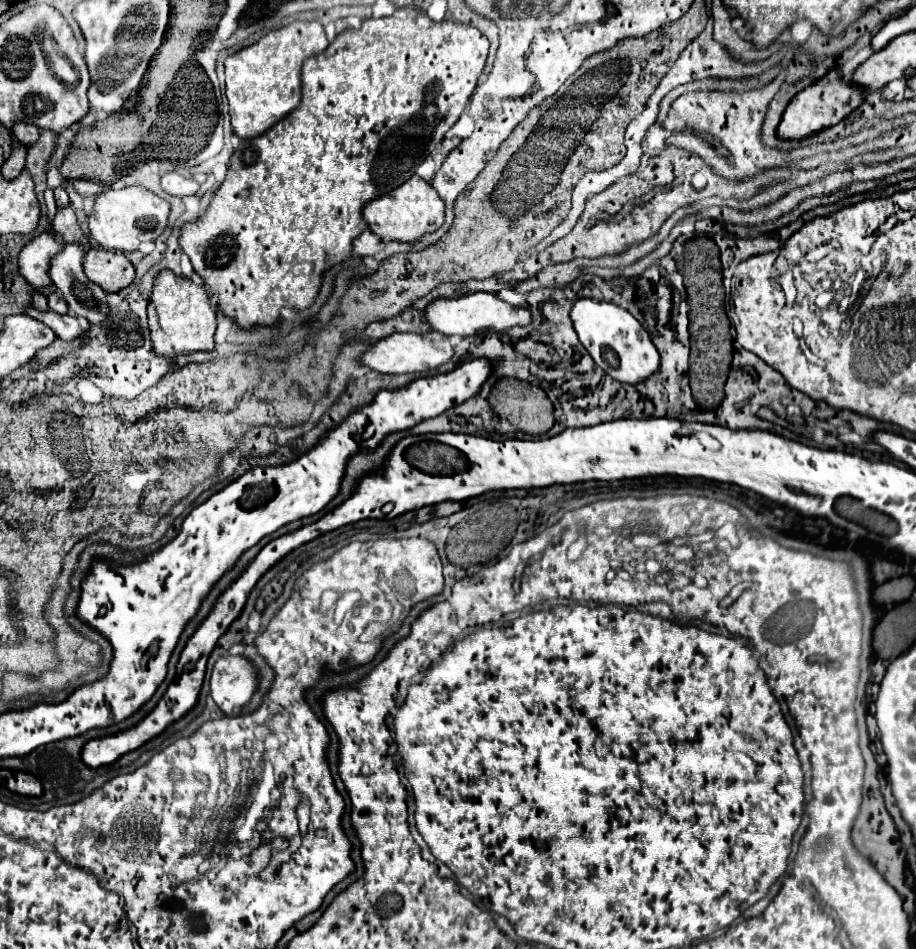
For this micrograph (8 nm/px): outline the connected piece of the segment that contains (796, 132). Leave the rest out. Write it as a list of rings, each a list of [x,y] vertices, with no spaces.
[[[830,70],[822,80],[818,80],[816,84],[808,86],[804,92],[798,92],[792,98],[776,132],[778,132],[780,140],[804,140],[808,136],[814,136],[820,130],[842,122],[852,110],[856,110],[860,106],[862,96],[864,96],[864,92],[860,88],[846,84],[844,80],[840,80],[840,76],[834,70]]]

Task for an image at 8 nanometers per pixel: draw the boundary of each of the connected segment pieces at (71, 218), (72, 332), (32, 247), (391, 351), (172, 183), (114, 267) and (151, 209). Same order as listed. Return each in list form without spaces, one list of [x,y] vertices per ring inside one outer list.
[[[68,206],[68,208],[64,208],[64,210],[58,210],[56,216],[54,216],[52,226],[54,226],[54,230],[62,236],[64,242],[72,242],[72,244],[74,244],[74,242],[80,242],[82,248],[84,248],[84,252],[86,252],[86,248],[90,246],[90,240],[88,240],[86,234],[82,232],[82,228],[80,228],[80,224],[78,224],[78,220],[76,220],[76,214],[74,214],[72,206]]]
[[[28,308],[26,314],[32,316],[32,318],[36,318],[36,320],[40,320],[40,322],[44,322],[46,326],[50,326],[56,332],[56,336],[60,340],[64,340],[64,342],[88,340],[86,330],[82,330],[80,324],[78,324],[78,320],[72,318],[72,316],[62,316],[62,314],[56,314],[52,310],[48,310],[48,312],[36,312],[34,308]]]
[[[42,232],[34,236],[18,254],[18,270],[20,276],[34,288],[40,290],[44,286],[52,286],[50,278],[50,260],[64,250],[64,242],[58,240],[52,232]]]
[[[432,330],[432,332],[418,332],[418,334],[404,332],[404,334],[392,334],[388,338],[382,338],[372,346],[372,350],[362,354],[360,362],[366,368],[382,374],[406,374],[406,372],[426,372],[426,370],[438,368],[446,364],[452,356],[454,356],[454,348],[450,340],[440,332]]]
[[[168,174],[164,178],[164,190],[172,196],[188,196],[188,194],[196,194],[198,190],[198,182],[194,182],[192,178],[184,178],[184,176],[172,176]]]
[[[90,248],[84,256],[84,272],[106,292],[120,292],[130,286],[136,272],[124,254],[114,254],[102,248]]]
[[[128,186],[120,190],[108,190],[96,196],[94,210],[88,216],[90,236],[102,248],[120,248],[120,250],[138,250],[142,242],[154,242],[168,224],[170,202],[156,196],[154,192],[142,186]]]

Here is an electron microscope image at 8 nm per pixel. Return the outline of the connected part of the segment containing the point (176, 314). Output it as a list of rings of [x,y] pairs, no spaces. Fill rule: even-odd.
[[[162,270],[154,280],[154,290],[148,304],[148,326],[152,350],[158,356],[192,354],[198,350],[214,350],[216,314],[208,300],[208,288],[196,286],[190,278],[178,278],[170,270]]]

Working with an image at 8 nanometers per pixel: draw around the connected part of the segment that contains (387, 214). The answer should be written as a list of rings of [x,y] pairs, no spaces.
[[[412,176],[396,190],[368,202],[364,208],[364,220],[368,222],[370,230],[382,240],[400,240],[414,244],[424,234],[434,232],[444,224],[444,208],[444,200],[438,196],[438,192],[420,176]]]

